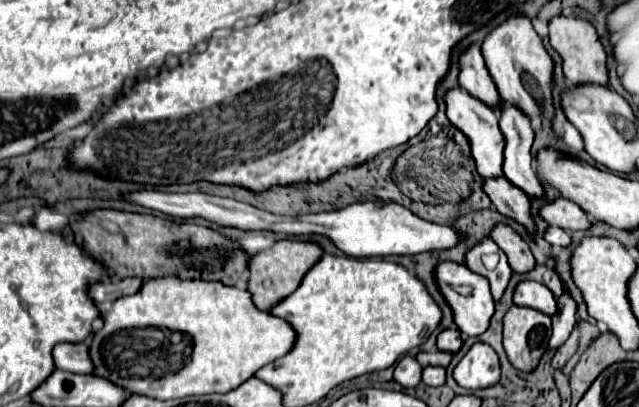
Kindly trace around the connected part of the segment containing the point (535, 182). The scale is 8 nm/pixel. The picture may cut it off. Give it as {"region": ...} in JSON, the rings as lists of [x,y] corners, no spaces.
{"region":[[[514,106],[500,108],[500,130],[506,140],[504,148],[504,176],[520,186],[528,198],[544,198],[546,192],[532,168],[530,146],[534,142],[534,132],[530,120]]]}

